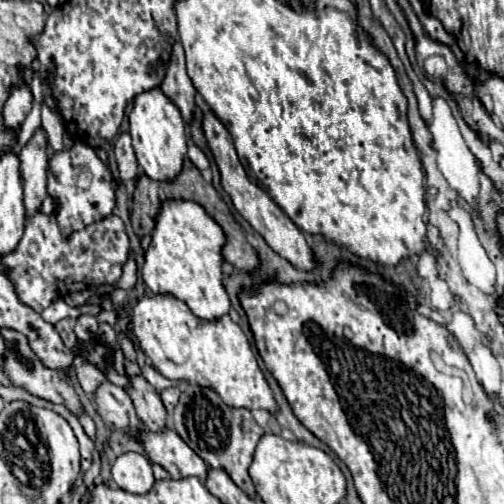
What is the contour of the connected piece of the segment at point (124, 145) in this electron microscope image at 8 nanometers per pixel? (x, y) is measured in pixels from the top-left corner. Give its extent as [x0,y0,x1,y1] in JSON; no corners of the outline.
[114,132,138,182]

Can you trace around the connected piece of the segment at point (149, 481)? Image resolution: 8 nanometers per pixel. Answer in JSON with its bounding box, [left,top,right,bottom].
[112,452,154,494]

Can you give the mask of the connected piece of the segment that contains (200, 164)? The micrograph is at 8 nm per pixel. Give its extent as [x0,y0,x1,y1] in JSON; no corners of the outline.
[187,143,210,170]

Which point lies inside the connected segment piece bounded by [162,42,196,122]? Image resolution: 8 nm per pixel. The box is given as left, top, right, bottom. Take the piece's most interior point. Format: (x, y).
(177, 86)

